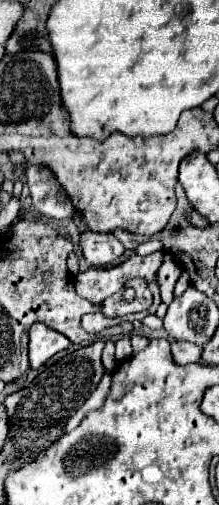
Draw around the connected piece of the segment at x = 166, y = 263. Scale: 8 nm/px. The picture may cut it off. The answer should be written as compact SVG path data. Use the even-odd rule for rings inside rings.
M169 252L163 256L163 262L155 274L155 282L159 284L159 292L161 292L161 300L165 304L171 304L173 300L173 288L175 288L175 282L181 274L181 266L179 262L175 260L175 256L171 256Z

